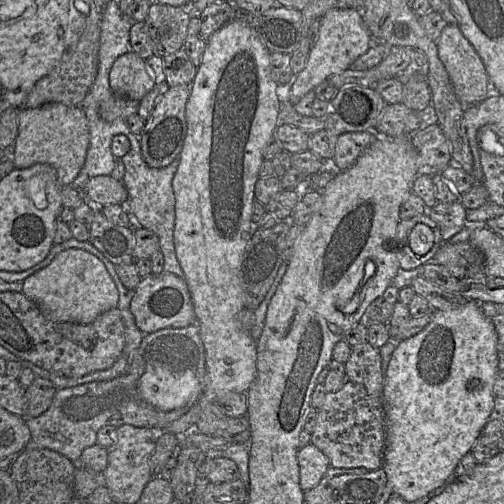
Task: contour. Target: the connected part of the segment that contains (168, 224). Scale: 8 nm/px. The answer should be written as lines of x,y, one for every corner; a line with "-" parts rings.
128,124
127,129
128,134
126,134
126,137
129,139
130,149
120,158
125,166
125,175
122,182
127,190
127,199
121,205
127,209
131,228
147,228
158,236
160,251
164,256
163,270
184,278
184,272
176,257
173,239
175,195
172,188
172,180
179,166
179,157
177,156
166,167
149,167
141,154
139,136
131,132

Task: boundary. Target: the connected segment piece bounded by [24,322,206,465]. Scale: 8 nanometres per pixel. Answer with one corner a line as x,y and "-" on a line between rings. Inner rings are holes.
197,322
185,328
163,328
144,334
132,363
121,376
57,390
51,405
40,416
26,418
30,440
24,450
50,449
77,465
84,449
96,444
97,432
106,425
118,428
129,424
139,428
165,431
172,422
187,413
203,395
206,386
205,349

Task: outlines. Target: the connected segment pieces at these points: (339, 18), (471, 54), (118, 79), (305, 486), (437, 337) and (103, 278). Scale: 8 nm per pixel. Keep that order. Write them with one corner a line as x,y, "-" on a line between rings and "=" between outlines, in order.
331,8
320,20
319,35
304,69
289,84
289,101
294,105
330,76
348,69
370,47
370,32
357,8
=
447,24
436,42
438,56
443,63
454,92
463,106
474,106
491,93
491,84
485,65
478,53
456,24
=
136,53
120,55
109,73
111,91
129,99
140,101
154,86
146,61
=
312,443
298,449
297,460
303,492
316,487
330,467
328,457
=
468,301
460,307
449,310
433,310
430,322
421,332
405,340
396,342
395,350
384,372
384,385
381,394
385,429
382,469
386,473
387,481
393,494
402,497
407,502
420,500
451,480
458,462
465,454
469,451
471,452
493,411
495,399
493,389
496,375
499,371
497,334
492,320
484,315
479,303
486,302
=
80,248
63,250
46,267
24,279
22,285
22,293
47,317
62,322
89,324
115,308
119,299
117,287
103,262

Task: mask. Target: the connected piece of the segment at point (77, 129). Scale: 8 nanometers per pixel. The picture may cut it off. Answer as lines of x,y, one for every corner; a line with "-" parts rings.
59,102
18,110
18,135
12,145
12,160
16,169
37,163
53,166
63,187
70,186
79,174
89,146
89,128
84,111
78,106

